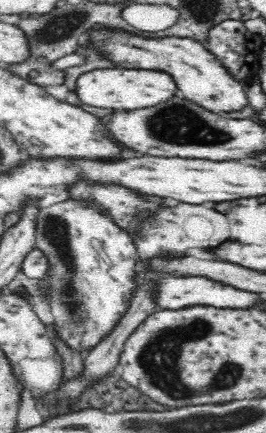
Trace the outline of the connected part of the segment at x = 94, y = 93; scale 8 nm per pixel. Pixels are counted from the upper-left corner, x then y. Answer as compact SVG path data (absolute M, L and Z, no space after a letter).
M105 68L105 70L91 70L77 80L77 94L87 106L95 106L99 110L113 110L113 112L133 112L137 108L153 108L159 102L167 102L169 96L181 96L175 92L179 86L169 78L165 72L155 70L123 70L123 68Z

